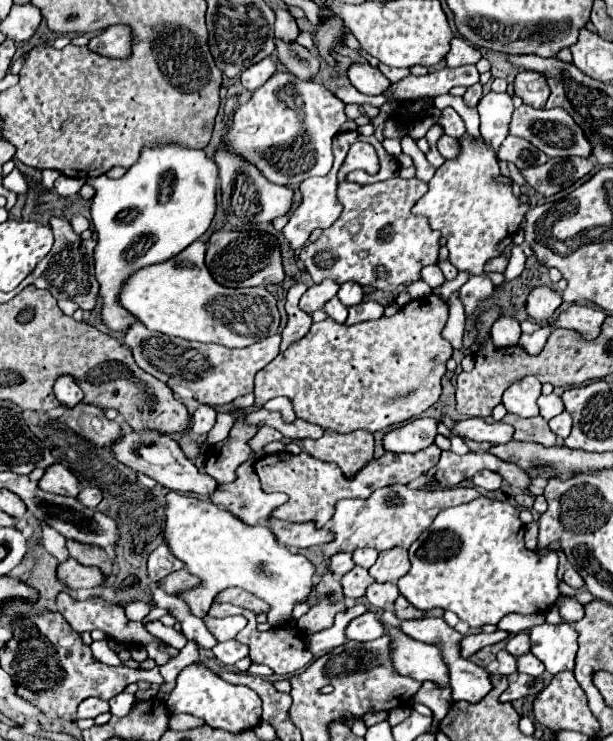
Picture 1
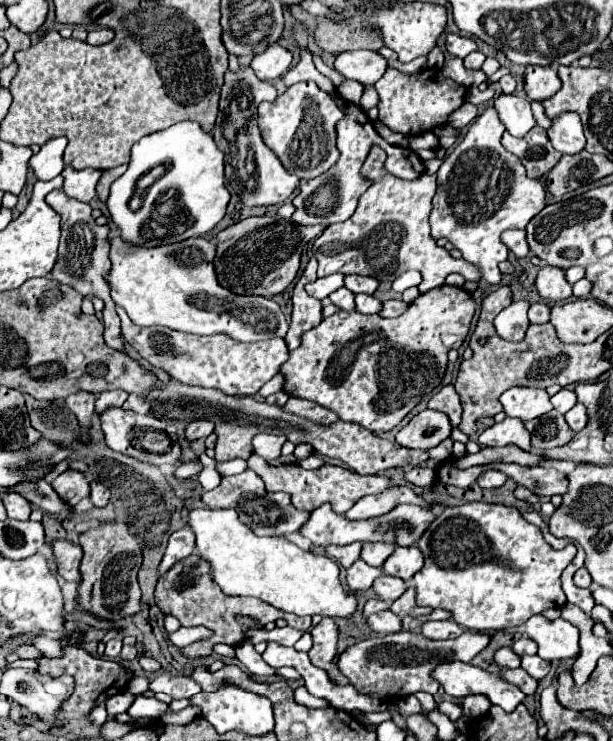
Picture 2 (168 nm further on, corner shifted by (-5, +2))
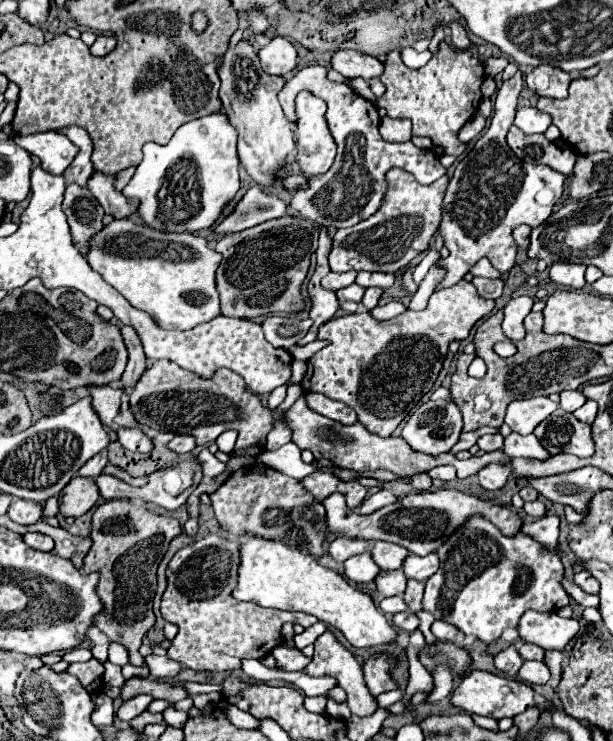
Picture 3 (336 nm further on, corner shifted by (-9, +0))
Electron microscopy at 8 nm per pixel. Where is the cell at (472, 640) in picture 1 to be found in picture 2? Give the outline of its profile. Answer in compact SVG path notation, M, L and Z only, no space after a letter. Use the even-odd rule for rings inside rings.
M395 632L385 636L373 636L349 646L343 654L339 654L337 668L359 694L377 696L383 702L405 698L415 692L435 694L439 690L439 684L429 676L431 670L439 662L471 662L489 644L489 640L491 636L481 632L463 632L453 640L429 640L419 632Z

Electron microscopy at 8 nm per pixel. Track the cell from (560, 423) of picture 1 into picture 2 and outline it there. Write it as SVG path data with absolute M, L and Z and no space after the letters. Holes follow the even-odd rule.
M575 404L567 414L565 414L565 422L569 424L569 428L573 432L579 432L581 428L585 428L587 424L587 414L585 414L585 406L583 404Z

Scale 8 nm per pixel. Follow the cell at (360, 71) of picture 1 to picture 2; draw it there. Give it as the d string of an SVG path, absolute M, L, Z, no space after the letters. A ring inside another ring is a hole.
M373 50L343 52L335 60L335 70L363 86L373 86L387 70L387 60Z

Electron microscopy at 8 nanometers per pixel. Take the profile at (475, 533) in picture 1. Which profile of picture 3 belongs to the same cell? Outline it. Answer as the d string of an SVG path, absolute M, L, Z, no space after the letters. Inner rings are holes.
M473 516L463 528L459 528L459 532L455 532L437 550L437 556L441 558L441 568L425 584L423 608L429 610L437 620L453 624L463 634L473 634L483 642L493 642L505 628L515 628L519 618L527 610L557 612L559 608L569 604L569 596L561 586L561 558L557 554L541 550L539 544L535 544L535 540L529 540L529 536L523 536L523 532L513 538L503 536L489 520L483 520L481 516Z

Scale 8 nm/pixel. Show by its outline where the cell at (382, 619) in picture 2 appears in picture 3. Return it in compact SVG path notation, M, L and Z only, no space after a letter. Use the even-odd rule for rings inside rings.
M399 612L393 616L393 624L399 628L399 630L405 630L405 632L415 632L419 628L419 618L413 614L413 612Z

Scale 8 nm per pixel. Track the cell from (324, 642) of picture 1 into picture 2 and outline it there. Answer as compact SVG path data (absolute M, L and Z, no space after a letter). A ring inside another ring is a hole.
M369 598L367 602L365 602L365 606L363 606L363 616L369 616L369 614L373 614L373 612L379 612L379 610L387 610L389 608L389 604L391 602L385 602L385 600L379 600L379 598Z

